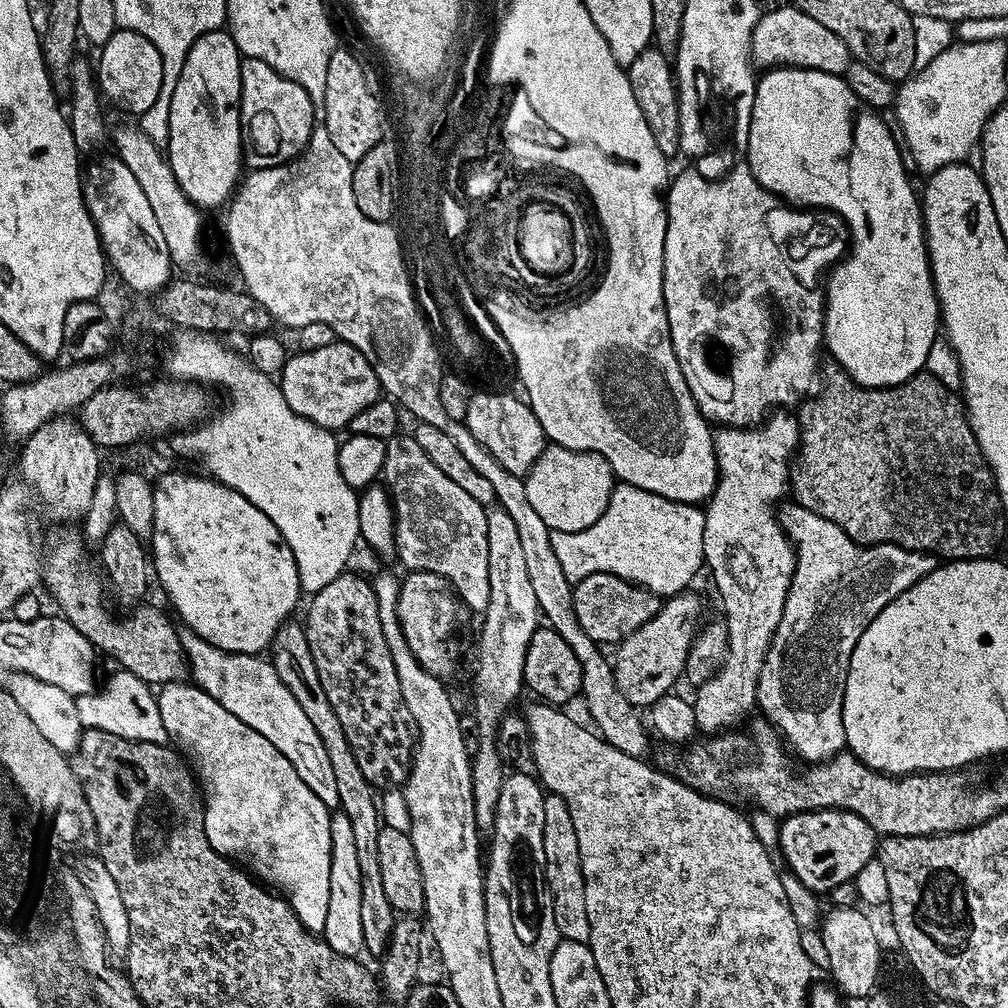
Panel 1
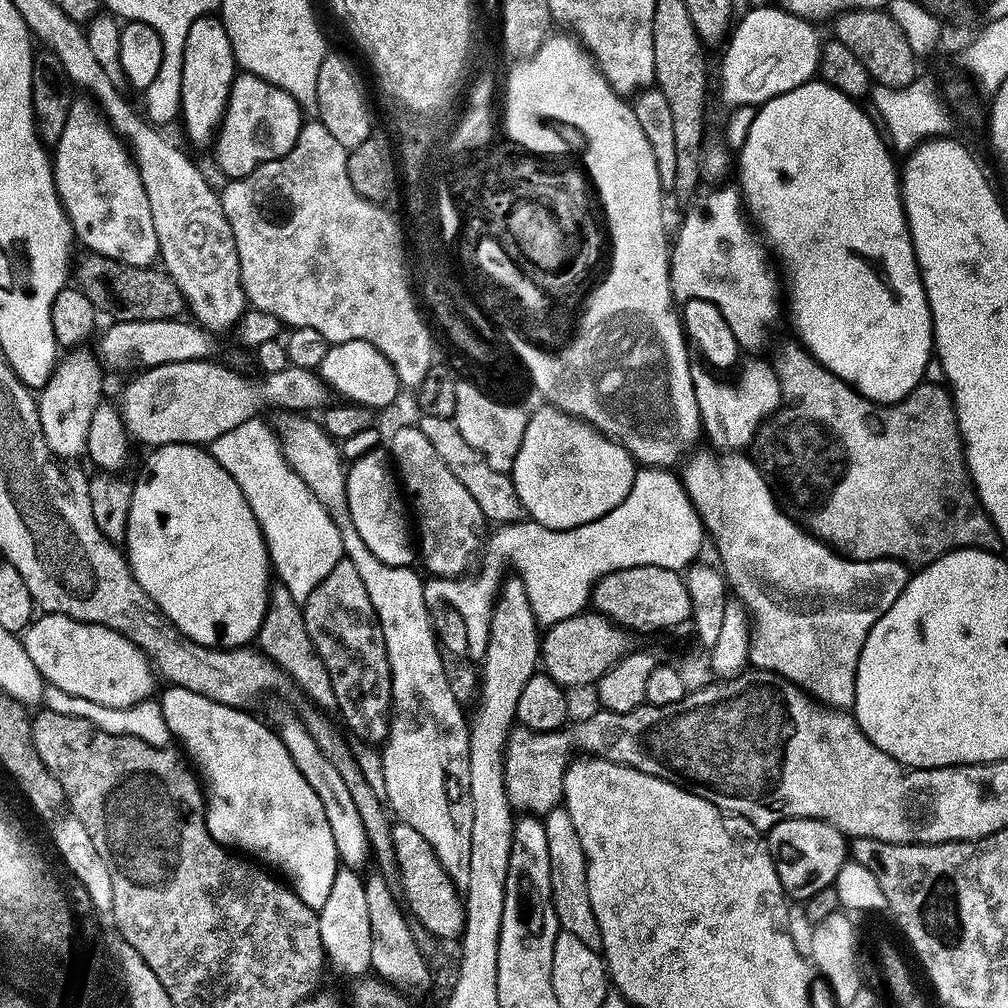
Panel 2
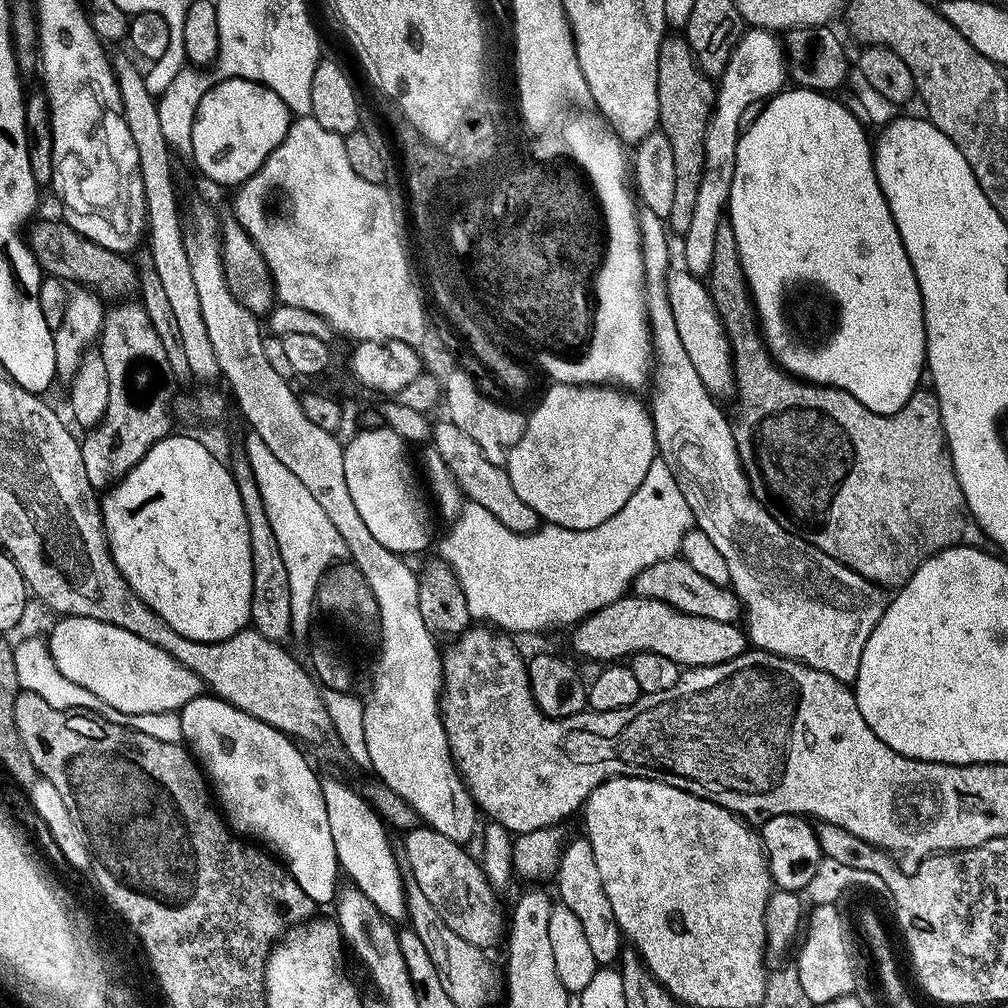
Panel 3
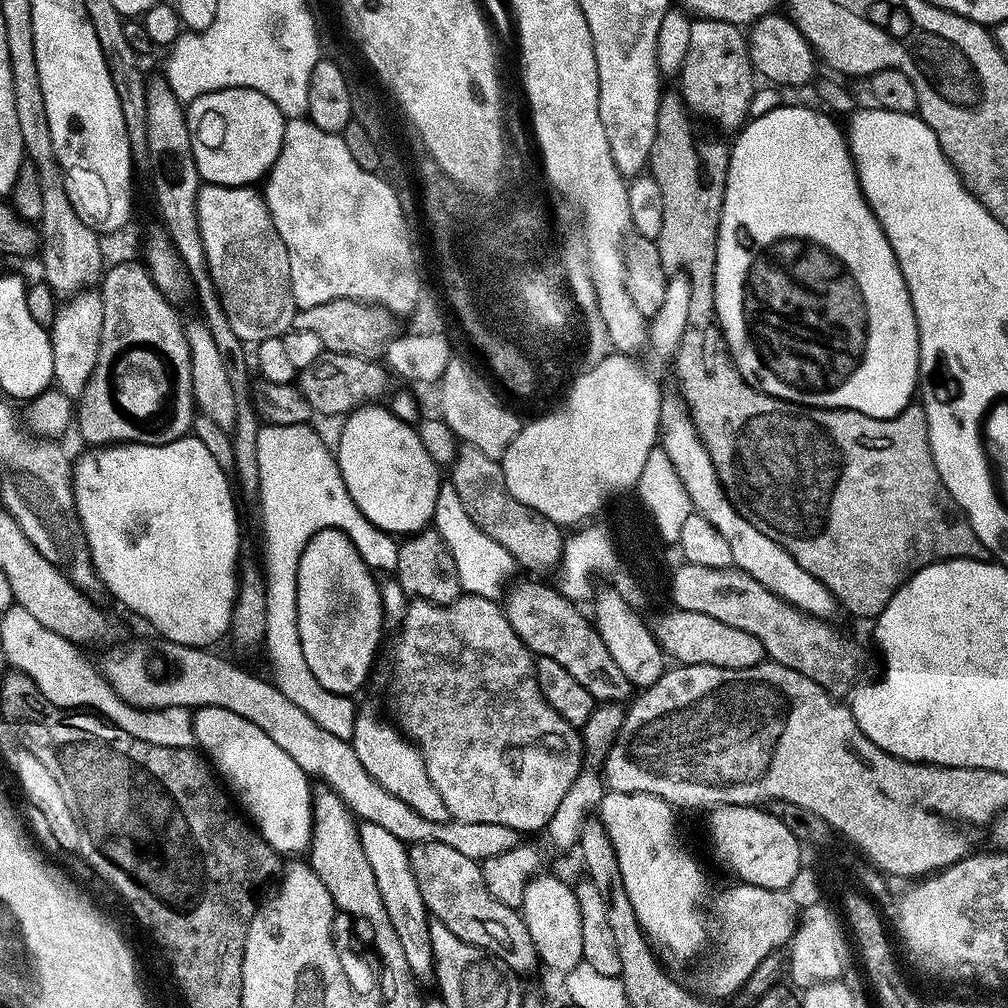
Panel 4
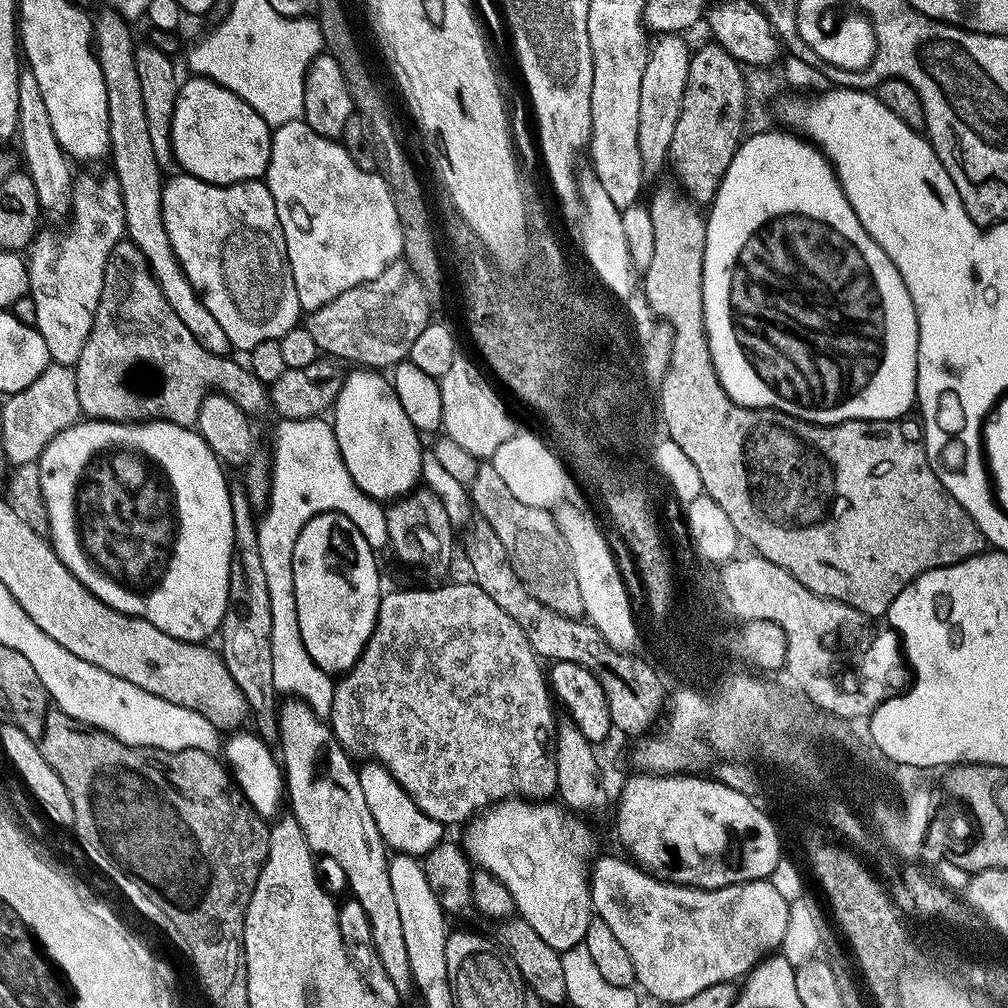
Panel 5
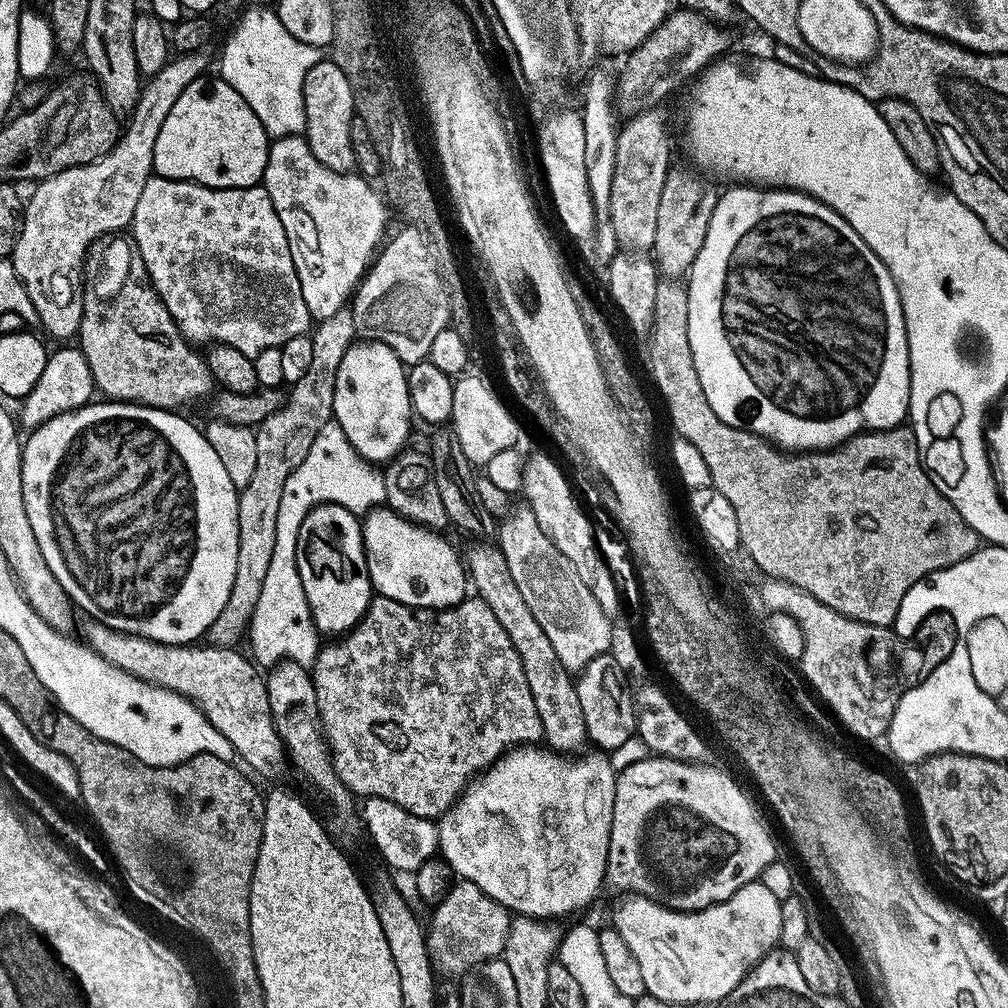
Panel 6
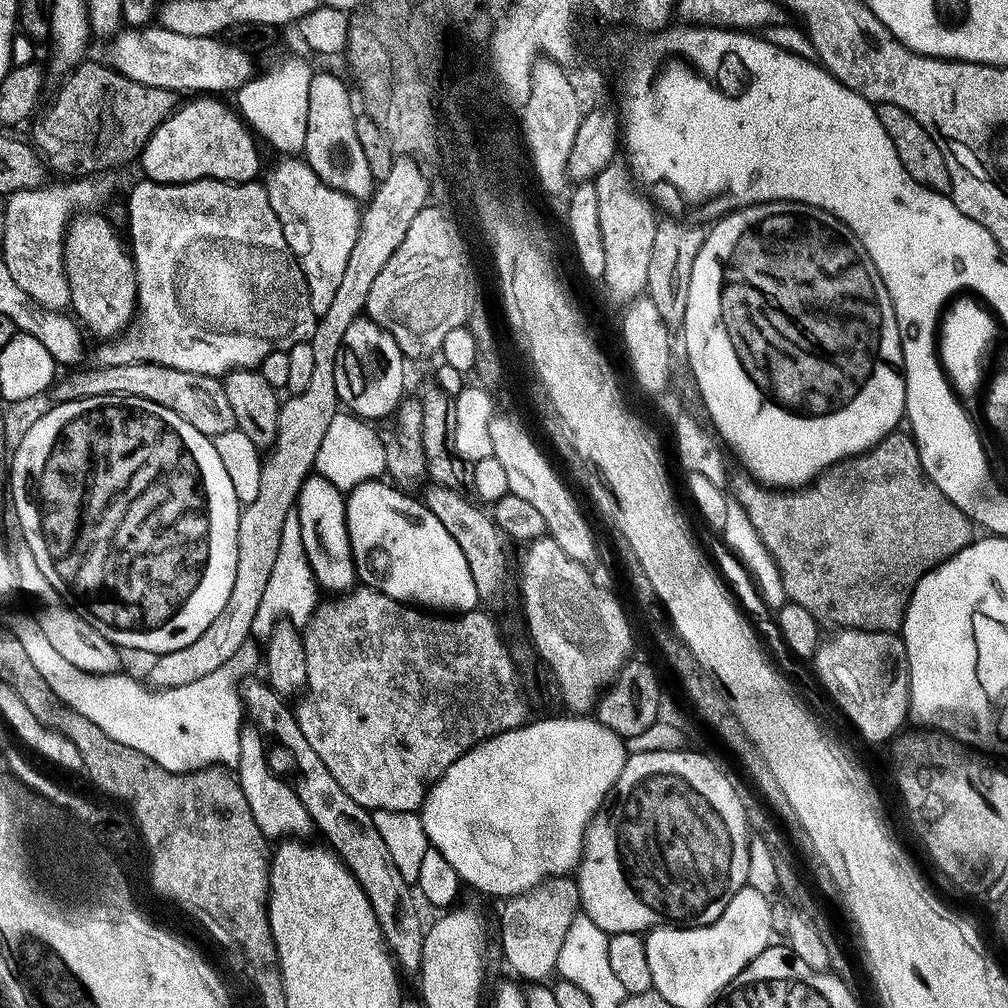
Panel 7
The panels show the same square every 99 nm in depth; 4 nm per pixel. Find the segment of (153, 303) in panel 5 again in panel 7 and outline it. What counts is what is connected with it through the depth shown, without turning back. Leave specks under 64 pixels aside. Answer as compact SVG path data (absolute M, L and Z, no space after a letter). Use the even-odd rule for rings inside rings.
M81 210L68 221L68 228L64 231L64 273L70 286L70 308L75 319L96 336L116 336L133 323L137 313L136 266L122 236L120 241L111 222L98 213L96 210Z

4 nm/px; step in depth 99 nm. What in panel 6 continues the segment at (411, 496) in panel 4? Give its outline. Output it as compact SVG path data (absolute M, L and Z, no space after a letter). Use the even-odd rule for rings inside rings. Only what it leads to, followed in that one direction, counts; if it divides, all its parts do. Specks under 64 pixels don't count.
M363 340L354 342L342 354L342 366L338 366L338 378L334 382L334 422L342 426L346 438L350 438L350 446L363 460L372 466L383 466L388 461L405 451L408 431L412 428L414 413L411 396L408 393L408 373L406 365L395 356L390 346L381 341Z

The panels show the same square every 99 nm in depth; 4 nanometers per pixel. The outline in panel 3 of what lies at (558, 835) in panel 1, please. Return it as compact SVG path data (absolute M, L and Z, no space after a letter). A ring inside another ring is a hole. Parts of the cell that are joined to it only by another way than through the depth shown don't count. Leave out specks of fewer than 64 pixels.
M587 838L579 839L572 841L569 839L563 845L554 882L557 890L560 891L561 902L568 907L565 909L571 916L578 918L578 922L582 922L582 934L586 934L586 943L590 946L597 965L612 966L622 956L620 927L616 924L614 912L610 910L606 892L602 890L602 878L598 875L598 862L594 862L594 850L590 850L590 842Z

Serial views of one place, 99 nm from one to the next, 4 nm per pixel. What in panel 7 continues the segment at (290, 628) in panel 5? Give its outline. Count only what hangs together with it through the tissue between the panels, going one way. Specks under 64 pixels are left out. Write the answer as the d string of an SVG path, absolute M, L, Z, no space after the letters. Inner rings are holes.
M337 411L334 422L326 430L326 438L322 438L322 446L318 446L315 471L328 479L341 490L350 490L367 480L375 480L385 475L386 450L381 433L376 433L369 421L347 411ZM290 511L285 525L282 526L281 545L278 546L278 555L274 560L274 571L270 573L270 582L266 582L266 591L262 594L262 603L258 605L258 614L254 614L252 636L267 638L280 620L288 620L297 626L307 624L312 611L320 602L318 594L320 587L315 581L303 548L298 515L295 511Z

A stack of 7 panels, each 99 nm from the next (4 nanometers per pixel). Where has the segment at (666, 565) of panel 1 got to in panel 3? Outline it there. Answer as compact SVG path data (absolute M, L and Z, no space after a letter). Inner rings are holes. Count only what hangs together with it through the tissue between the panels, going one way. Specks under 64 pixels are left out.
M657 458L650 462L642 486L634 490L626 506L596 528L574 532L571 528L545 523L535 532L521 534L502 526L478 502L468 500L461 503L460 512L451 521L452 529L441 542L439 555L458 578L462 594L466 594L466 606L477 621L487 622L508 634L540 632L559 624L575 625L602 606L620 599L642 569L654 566L659 560L673 559L679 553L682 538L693 524L692 511L686 506L686 498L682 498L682 490L678 490L678 482L674 482L674 474L670 474L670 466Z

